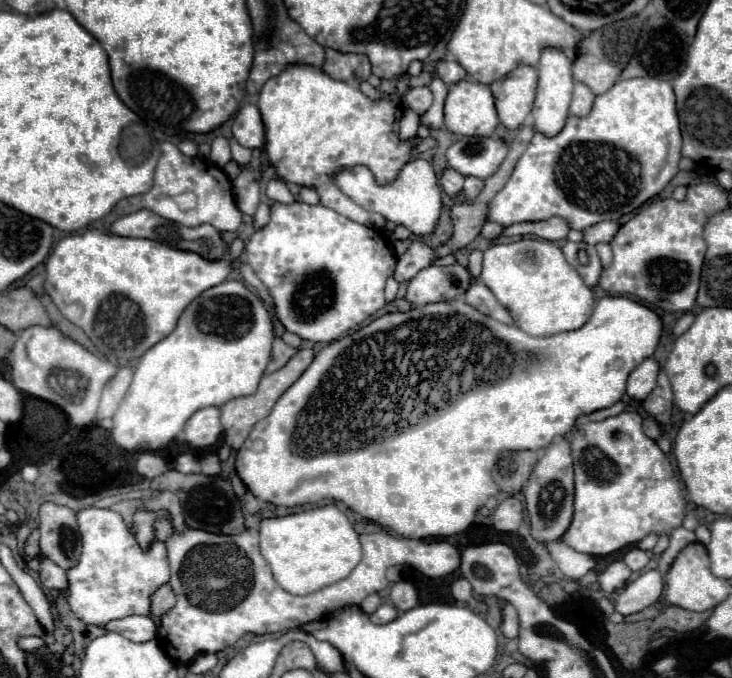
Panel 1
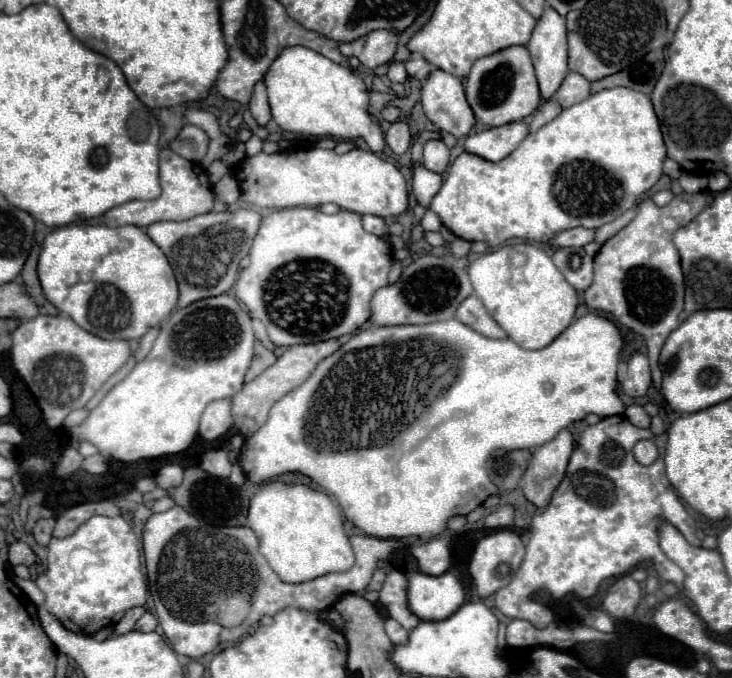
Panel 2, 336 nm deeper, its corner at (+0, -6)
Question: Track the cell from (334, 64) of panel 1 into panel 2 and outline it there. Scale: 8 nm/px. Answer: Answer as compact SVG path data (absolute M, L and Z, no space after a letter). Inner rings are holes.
M372 32L352 44L340 44L340 52L344 56L356 56L360 60L362 66L374 70L382 64L386 64L394 52L396 52L396 42L398 42L398 34L392 32ZM390 50L390 56L388 56Z

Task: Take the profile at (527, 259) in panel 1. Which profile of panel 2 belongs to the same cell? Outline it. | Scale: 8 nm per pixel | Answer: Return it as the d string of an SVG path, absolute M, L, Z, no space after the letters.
M534 244L504 246L478 256L468 266L474 294L484 302L490 316L504 328L506 338L526 350L540 350L560 336L574 320L578 292L564 280L548 252Z

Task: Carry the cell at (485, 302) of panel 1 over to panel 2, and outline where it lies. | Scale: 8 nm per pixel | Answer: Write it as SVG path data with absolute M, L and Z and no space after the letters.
M468 296L460 304L460 308L456 310L456 318L488 338L506 338L506 332L496 324L496 320L484 308L482 300L476 296Z

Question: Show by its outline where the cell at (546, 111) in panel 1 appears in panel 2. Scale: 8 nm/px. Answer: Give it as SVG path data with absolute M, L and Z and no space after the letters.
M546 8L526 48L536 68L542 100L550 100L564 82L564 76L568 74L566 20L558 12L552 12L552 8Z

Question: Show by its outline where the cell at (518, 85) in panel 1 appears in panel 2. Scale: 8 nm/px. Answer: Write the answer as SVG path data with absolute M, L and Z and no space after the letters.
M526 46L504 48L496 54L476 60L466 78L464 90L466 90L468 102L474 110L476 120L484 122L486 126L504 126L510 122L524 120L542 102L540 90L536 84L536 74L532 68L532 60L528 56Z

